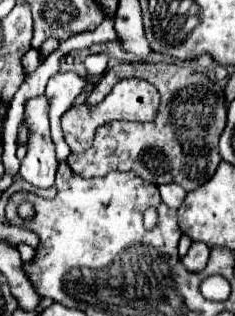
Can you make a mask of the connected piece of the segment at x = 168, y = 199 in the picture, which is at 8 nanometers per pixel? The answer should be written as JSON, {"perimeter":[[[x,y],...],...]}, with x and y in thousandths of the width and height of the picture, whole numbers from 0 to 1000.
{"perimeter":[[[711,579],[711,585],[677,585],[677,611],[685,611],[685,630],[711,655],[728,661],[762,661],[779,630],[787,630],[787,604],[745,585],[745,579]]]}

